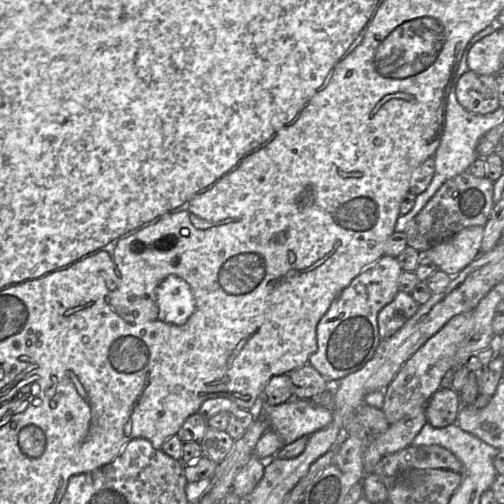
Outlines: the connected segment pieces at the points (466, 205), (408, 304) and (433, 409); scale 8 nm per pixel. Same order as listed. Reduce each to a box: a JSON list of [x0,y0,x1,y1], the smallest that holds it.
[[404,171,495,253],[377,291,419,340],[426,386,461,428]]

